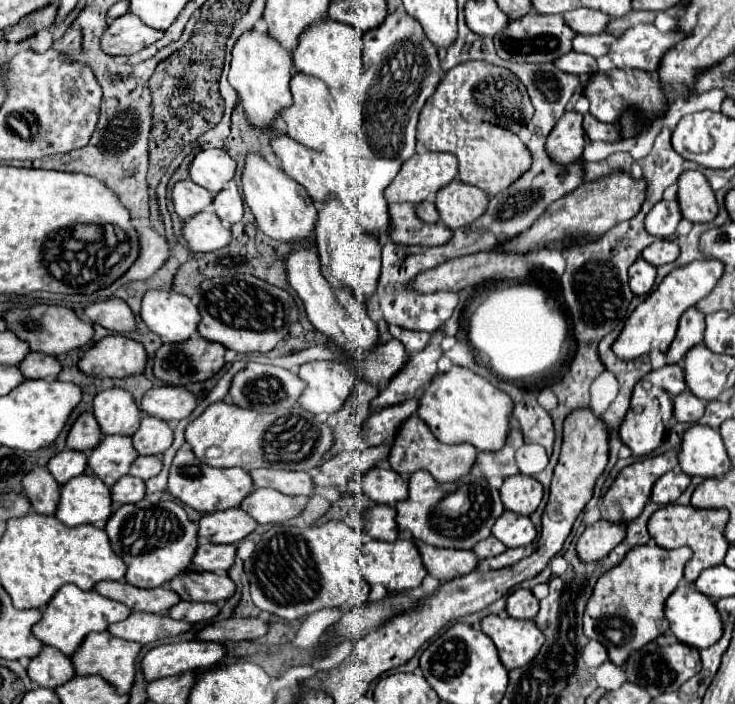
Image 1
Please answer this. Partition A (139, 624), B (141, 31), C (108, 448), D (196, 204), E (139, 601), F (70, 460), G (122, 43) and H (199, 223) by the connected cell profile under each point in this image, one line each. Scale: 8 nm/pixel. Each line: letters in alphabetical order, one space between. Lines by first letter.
A
B G
C
D
E
F
H

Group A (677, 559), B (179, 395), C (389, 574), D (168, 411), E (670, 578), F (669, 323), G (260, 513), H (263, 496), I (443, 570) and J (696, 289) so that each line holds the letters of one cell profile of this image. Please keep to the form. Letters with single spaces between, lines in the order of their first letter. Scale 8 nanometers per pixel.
A E
B D
C
F J
G H
I

